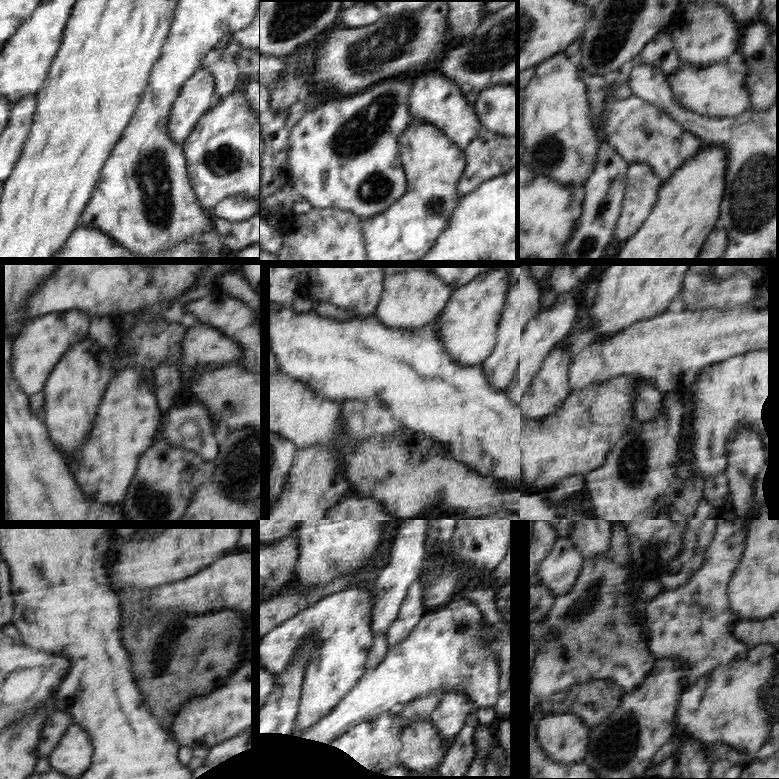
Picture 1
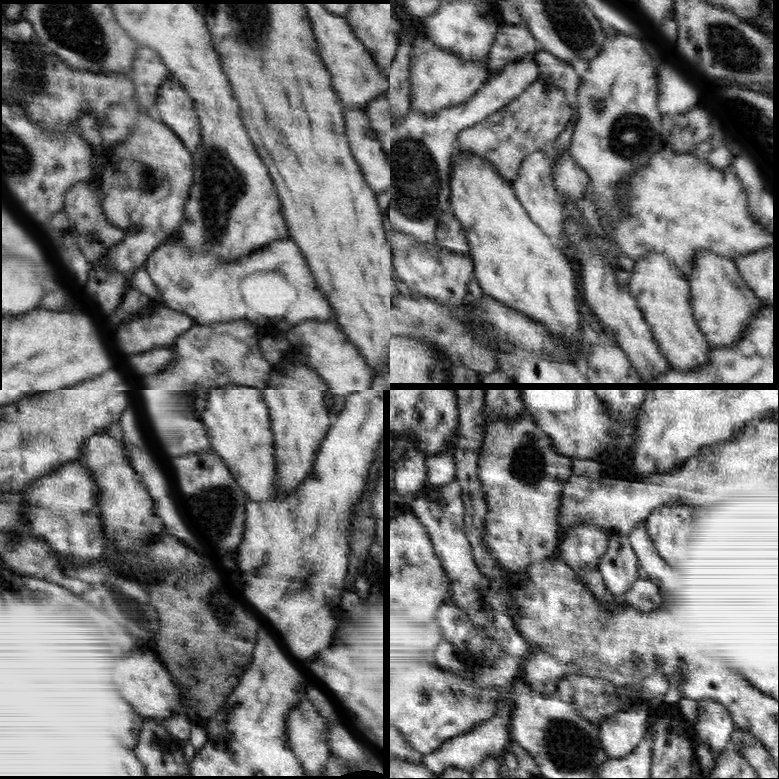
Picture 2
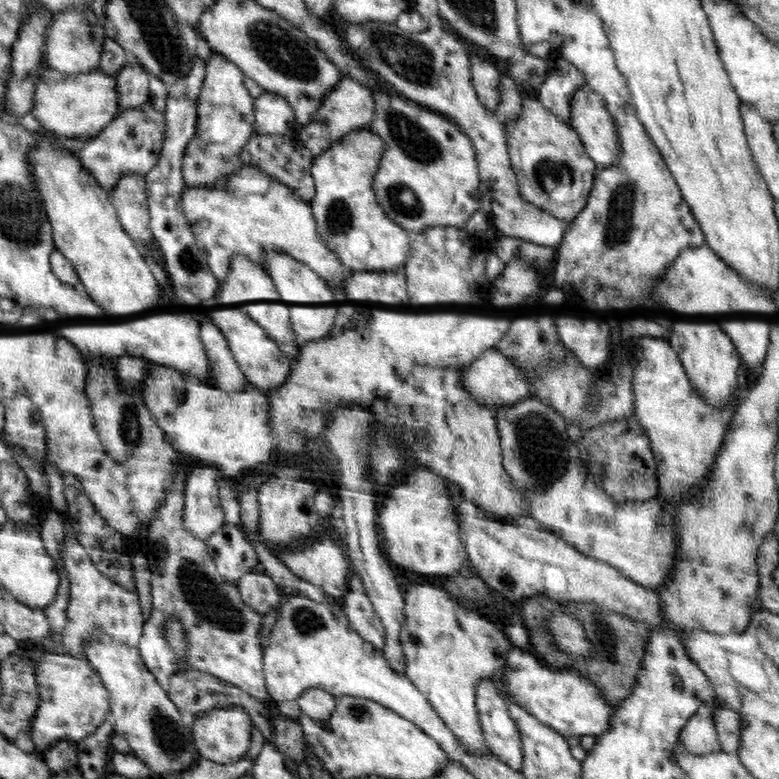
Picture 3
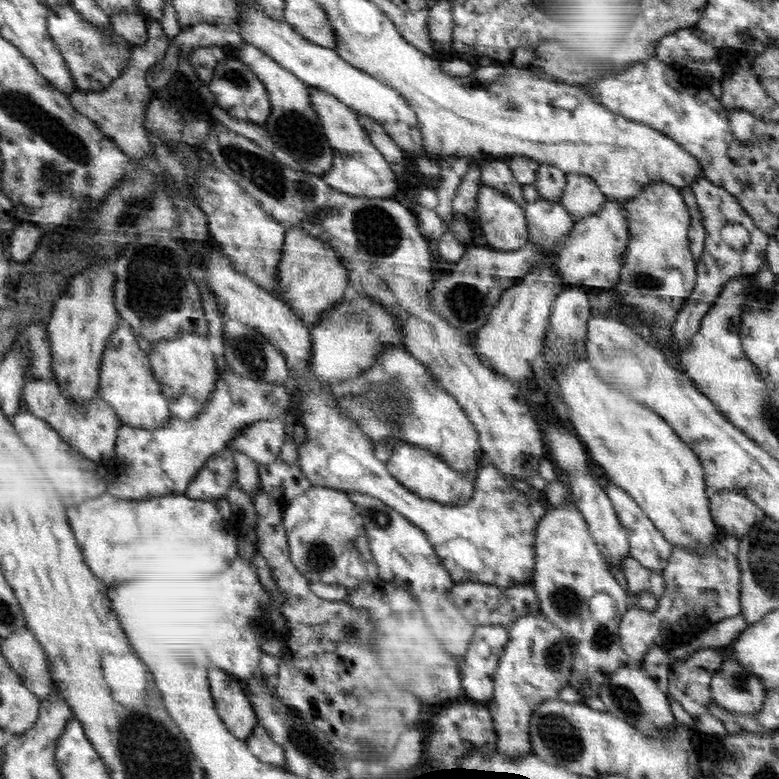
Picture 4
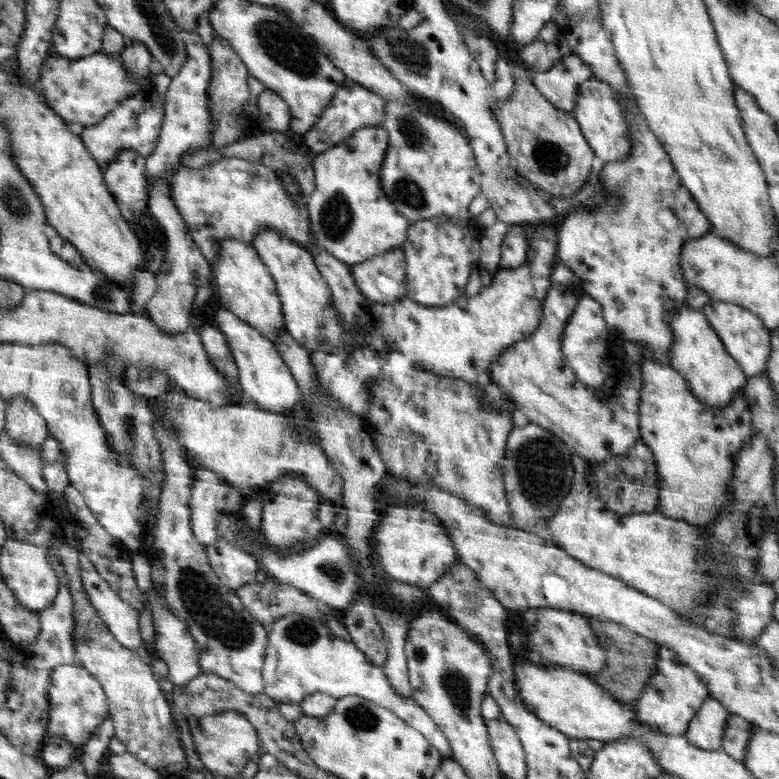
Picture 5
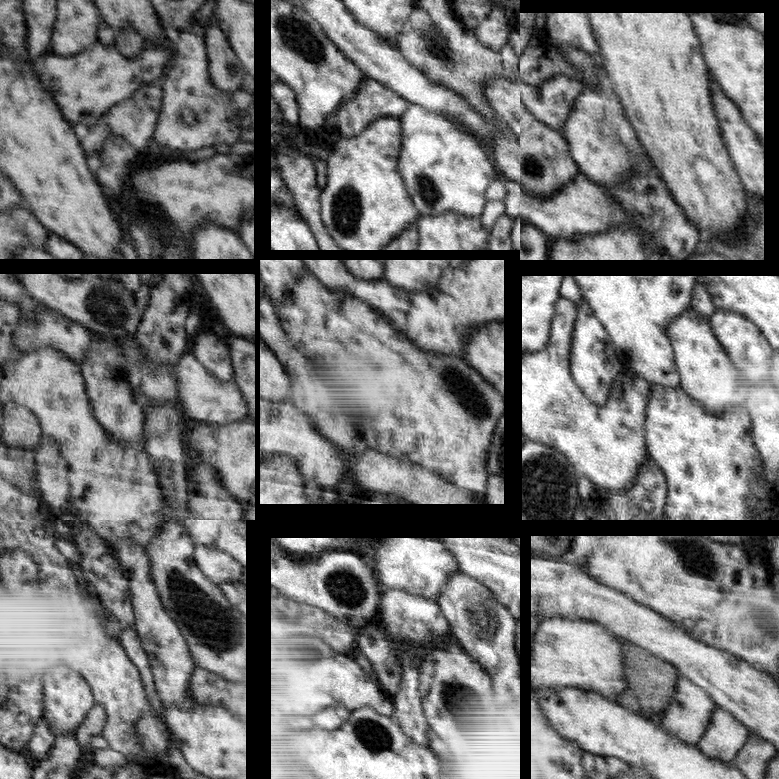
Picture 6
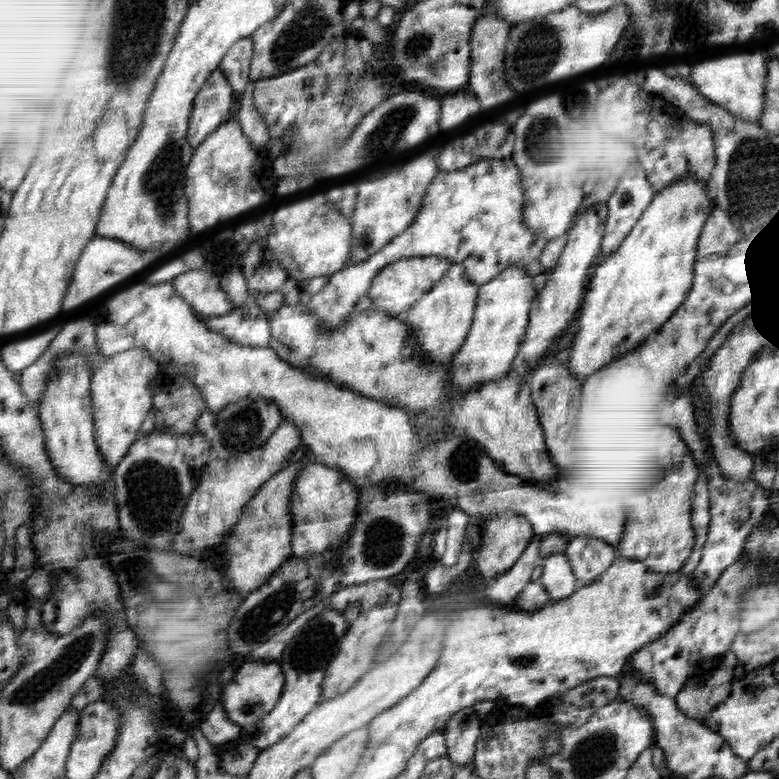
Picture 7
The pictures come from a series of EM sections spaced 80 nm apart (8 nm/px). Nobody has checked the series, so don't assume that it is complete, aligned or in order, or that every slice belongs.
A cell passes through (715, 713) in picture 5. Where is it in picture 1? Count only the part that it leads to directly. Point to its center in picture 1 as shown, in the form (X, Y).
(73, 756)

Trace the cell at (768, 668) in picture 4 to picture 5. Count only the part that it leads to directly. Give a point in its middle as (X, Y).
(84, 91)

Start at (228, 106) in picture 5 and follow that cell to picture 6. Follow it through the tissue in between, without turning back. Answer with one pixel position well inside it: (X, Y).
(226, 72)

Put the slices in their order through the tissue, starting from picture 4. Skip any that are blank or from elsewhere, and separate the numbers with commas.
4, 7, 2, 1, 3, 5, 6

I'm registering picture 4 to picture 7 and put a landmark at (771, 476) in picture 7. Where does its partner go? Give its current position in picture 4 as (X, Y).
(767, 272)

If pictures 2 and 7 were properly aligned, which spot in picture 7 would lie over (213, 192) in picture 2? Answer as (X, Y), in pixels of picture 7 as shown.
(167, 194)

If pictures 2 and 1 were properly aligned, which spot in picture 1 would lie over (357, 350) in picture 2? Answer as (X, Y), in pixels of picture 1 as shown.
(24, 342)

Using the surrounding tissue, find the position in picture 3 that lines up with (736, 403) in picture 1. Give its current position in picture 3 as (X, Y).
(30, 384)

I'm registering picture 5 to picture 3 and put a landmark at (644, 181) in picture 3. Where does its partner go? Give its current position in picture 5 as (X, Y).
(643, 169)

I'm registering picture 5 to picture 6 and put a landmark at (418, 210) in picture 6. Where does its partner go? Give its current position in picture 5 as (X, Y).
(407, 220)

